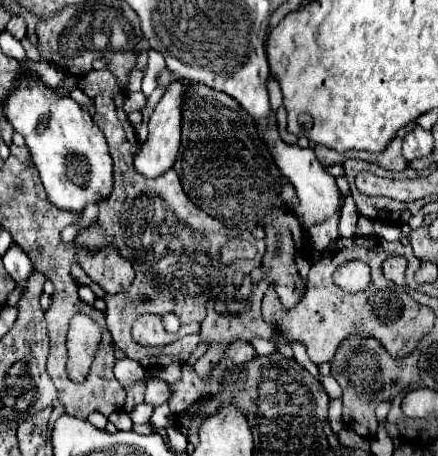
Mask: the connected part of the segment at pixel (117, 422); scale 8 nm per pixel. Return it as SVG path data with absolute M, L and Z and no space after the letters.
M118 410L118 412L112 413L108 417L108 421L111 421L119 430L132 430L133 423L129 416L123 411Z

